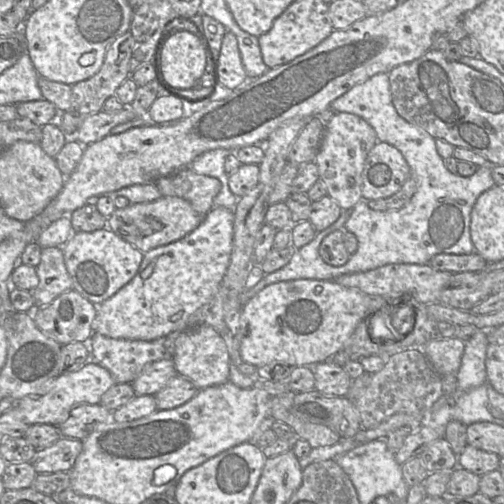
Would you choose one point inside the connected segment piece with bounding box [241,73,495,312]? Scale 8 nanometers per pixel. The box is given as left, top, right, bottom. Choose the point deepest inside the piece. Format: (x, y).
(436, 220)

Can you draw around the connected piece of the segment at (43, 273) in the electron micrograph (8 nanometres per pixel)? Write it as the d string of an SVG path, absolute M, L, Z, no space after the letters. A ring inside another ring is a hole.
M62 247L42 248L41 260L35 268L39 283L32 294L38 307L48 305L60 294L73 289Z

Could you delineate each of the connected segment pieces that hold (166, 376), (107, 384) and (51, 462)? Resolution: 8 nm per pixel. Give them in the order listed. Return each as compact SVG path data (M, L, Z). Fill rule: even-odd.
M172 358L147 364L139 376L131 382L135 396L155 395L175 375L178 373Z
M90 362L76 371L61 373L51 381L42 384L36 391L16 401L15 406L21 412L21 419L28 425L59 426L67 420L74 405L99 404L102 395L114 384L115 381L106 368Z
M61 437L54 444L38 449L31 463L37 474L70 472L82 447L82 440Z

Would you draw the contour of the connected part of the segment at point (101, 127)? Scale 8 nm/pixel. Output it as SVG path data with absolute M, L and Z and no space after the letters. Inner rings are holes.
M124 107L118 112L100 111L82 118L79 128L68 140L75 140L83 146L99 141L110 134L115 126L132 121L136 114L130 107Z

